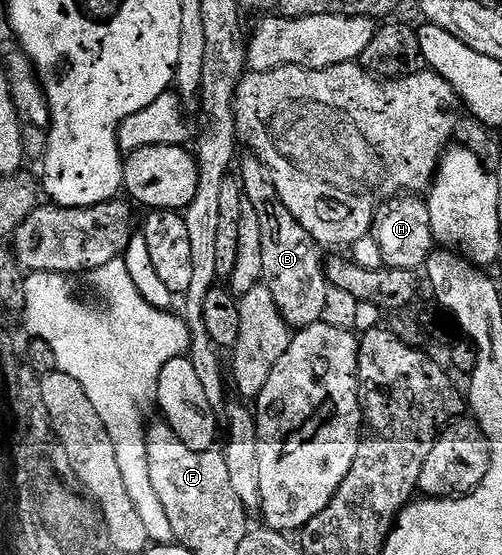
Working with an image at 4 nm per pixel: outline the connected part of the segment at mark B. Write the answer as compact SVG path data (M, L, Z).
M247 155L241 165L242 161L238 166L238 176L241 178L243 195L246 201L253 203L253 211L257 211L261 226L262 284L273 295L273 301L292 330L320 324L324 320L323 312L327 309L329 294L324 250L315 242L313 235L309 235L309 231L305 231L305 227L293 219L289 207L281 203L281 195L277 195L277 187L268 169L254 155Z

